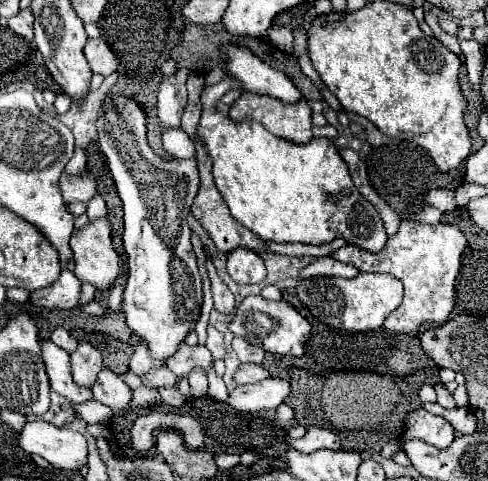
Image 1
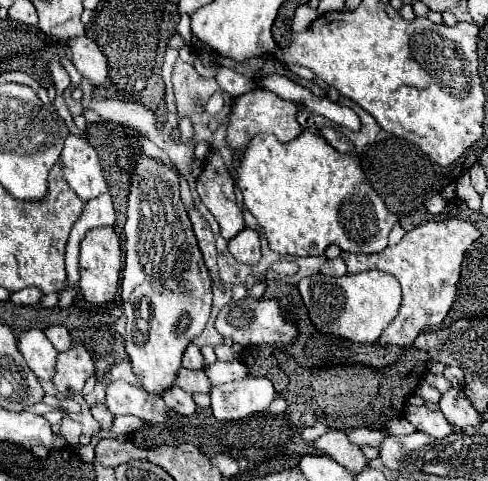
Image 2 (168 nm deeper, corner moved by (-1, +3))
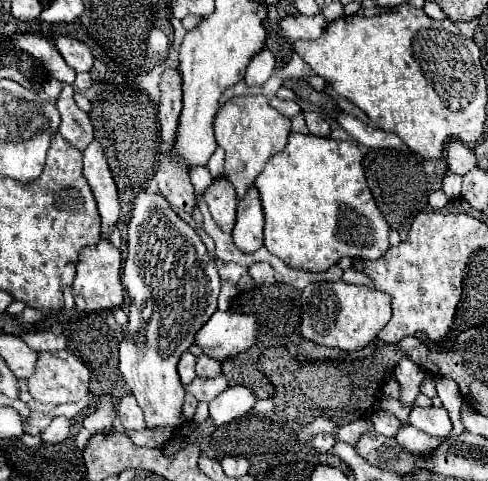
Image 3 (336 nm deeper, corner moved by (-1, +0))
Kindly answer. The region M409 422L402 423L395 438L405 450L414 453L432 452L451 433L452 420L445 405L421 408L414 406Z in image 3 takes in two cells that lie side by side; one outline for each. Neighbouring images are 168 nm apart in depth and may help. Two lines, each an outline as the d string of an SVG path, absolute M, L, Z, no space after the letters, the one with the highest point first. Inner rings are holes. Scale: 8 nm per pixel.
M445 405L428 408L414 406L410 413L408 425L411 428L422 430L434 438L448 437L448 434L451 433L452 420L450 420L450 413Z
M402 423L395 435L397 442L402 445L405 450L414 453L432 452L439 444L442 444L443 438L434 438L422 432L422 430L411 428L408 423Z

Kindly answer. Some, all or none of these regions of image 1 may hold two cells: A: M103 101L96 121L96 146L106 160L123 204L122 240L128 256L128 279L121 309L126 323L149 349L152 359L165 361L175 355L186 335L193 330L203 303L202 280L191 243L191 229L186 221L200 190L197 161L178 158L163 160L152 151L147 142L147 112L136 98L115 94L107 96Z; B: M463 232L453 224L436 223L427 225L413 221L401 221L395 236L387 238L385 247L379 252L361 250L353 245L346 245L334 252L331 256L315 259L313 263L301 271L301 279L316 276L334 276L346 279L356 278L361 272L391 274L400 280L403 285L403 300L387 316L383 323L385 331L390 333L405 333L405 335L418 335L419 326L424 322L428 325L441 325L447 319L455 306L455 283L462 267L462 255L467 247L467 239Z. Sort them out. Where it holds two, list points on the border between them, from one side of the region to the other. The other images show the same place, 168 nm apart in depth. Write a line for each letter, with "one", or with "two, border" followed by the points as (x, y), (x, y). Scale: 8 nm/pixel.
A: one
B: two, border (330, 257), (350, 263), (360, 273)

